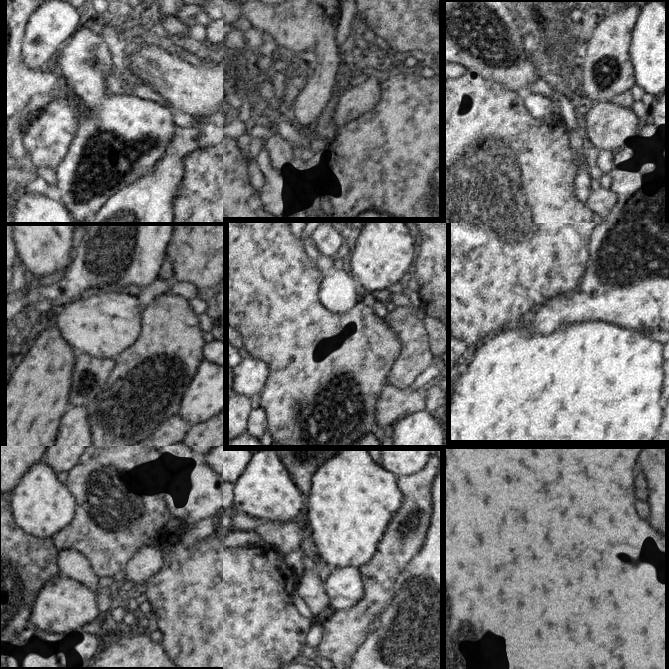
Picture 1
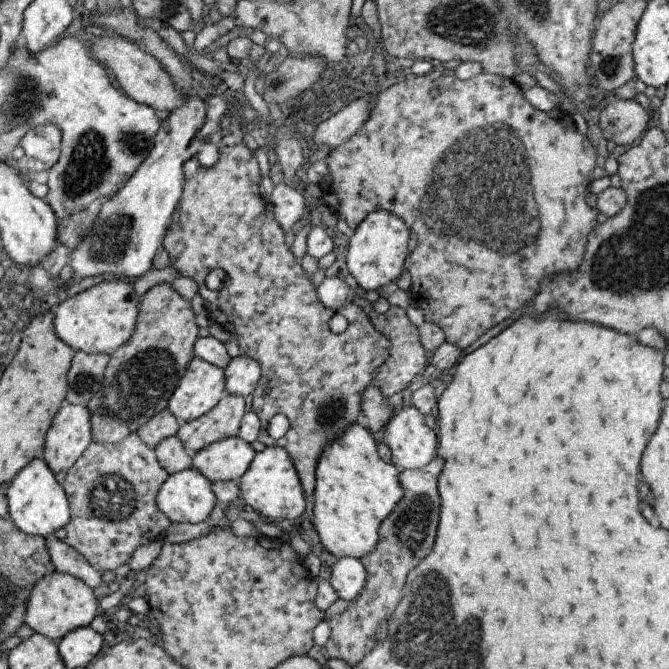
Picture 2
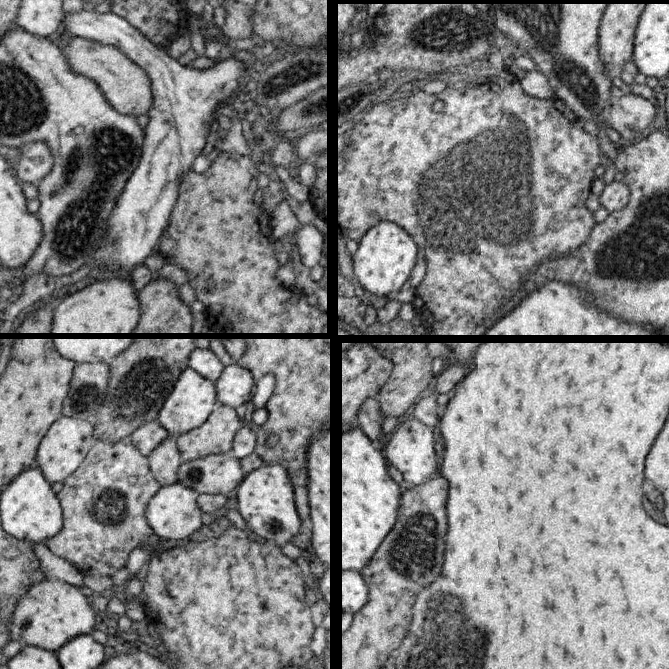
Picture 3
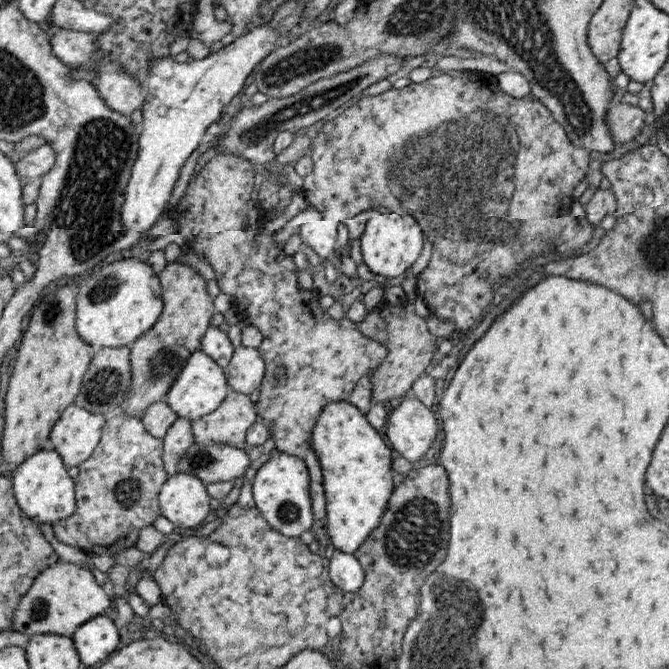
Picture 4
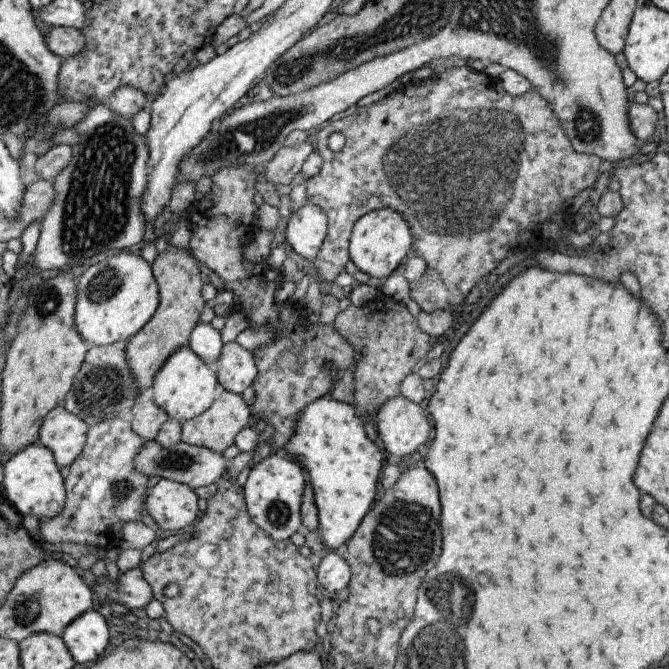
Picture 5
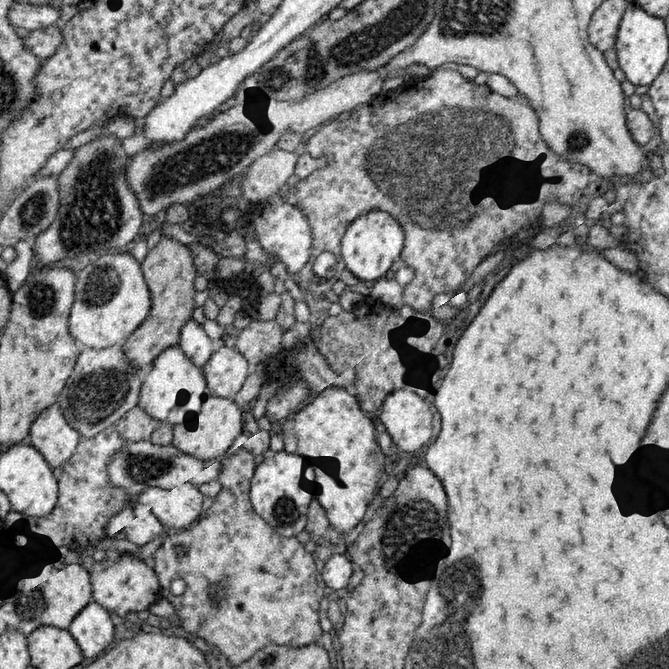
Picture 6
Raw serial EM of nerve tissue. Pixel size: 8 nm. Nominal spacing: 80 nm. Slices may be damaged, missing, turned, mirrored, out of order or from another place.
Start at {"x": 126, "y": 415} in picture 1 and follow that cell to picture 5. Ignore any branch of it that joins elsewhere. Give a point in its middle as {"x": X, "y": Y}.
{"x": 179, "y": 282}

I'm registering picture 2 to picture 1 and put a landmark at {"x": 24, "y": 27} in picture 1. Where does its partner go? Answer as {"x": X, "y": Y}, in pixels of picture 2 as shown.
{"x": 17, "y": 29}

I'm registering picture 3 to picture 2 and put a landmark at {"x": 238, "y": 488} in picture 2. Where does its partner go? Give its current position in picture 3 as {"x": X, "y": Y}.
{"x": 233, "y": 501}

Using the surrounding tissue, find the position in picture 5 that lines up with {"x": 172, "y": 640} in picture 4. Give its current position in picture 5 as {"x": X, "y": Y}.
{"x": 163, "y": 641}

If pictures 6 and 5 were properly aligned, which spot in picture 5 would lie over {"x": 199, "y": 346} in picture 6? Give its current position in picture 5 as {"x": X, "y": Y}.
{"x": 207, "y": 342}

